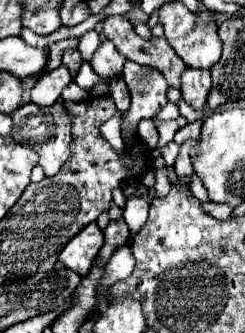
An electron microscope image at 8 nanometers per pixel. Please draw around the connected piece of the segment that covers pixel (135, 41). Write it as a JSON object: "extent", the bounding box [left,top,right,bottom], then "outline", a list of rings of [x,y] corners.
{"extent":[104,16,186,88],"outline":[[[108,16],[104,20],[104,34],[128,60],[154,66],[164,74],[172,88],[180,88],[180,76],[184,74],[186,66],[184,62],[180,62],[178,54],[168,46],[164,36],[152,36],[148,40],[140,38],[124,16]]]}

